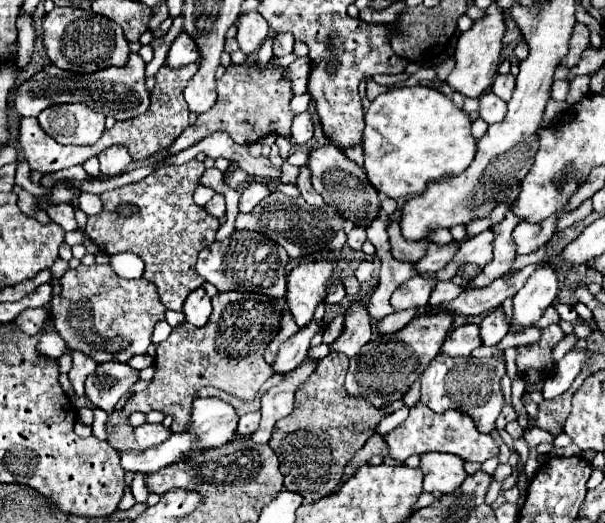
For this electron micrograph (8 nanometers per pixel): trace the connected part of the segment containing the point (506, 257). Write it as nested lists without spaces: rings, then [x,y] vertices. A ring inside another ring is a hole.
[[[509,211],[507,217],[505,217],[505,221],[493,227],[493,231],[495,231],[493,255],[495,255],[495,257],[493,257],[493,261],[491,261],[489,265],[483,267],[479,277],[475,277],[475,279],[470,282],[471,287],[462,287],[463,290],[487,286],[495,277],[501,277],[501,275],[505,275],[507,271],[511,271],[511,267],[513,267],[513,263],[515,263],[515,257],[517,257],[517,253],[515,253],[515,251],[517,251],[517,245],[515,245],[513,237],[511,237],[511,231],[513,231],[513,227],[515,227],[517,223],[519,223],[519,217],[515,217],[515,215]]]

